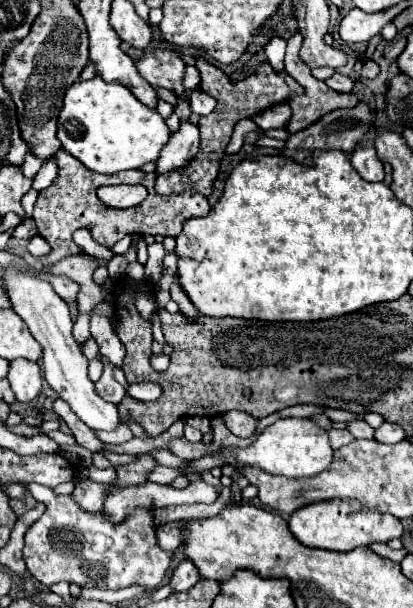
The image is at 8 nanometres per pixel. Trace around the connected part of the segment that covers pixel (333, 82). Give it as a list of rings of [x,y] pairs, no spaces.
[[[334,73],[334,75],[332,75],[332,77],[328,77],[324,83],[326,83],[330,89],[338,91],[338,93],[350,93],[350,91],[352,91],[352,87],[354,87],[352,79],[350,79],[350,77],[346,77],[346,75],[342,75],[342,73]]]

